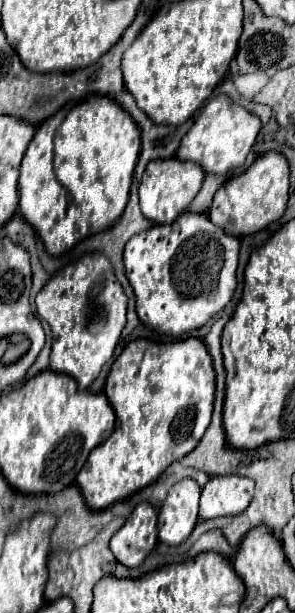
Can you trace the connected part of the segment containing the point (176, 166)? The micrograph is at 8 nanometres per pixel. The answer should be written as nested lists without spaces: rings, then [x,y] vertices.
[[[176,157],[172,159],[156,159],[148,163],[142,183],[140,183],[140,209],[142,215],[158,225],[172,223],[186,207],[190,201],[196,197],[204,181],[204,171],[196,163],[182,163]]]

